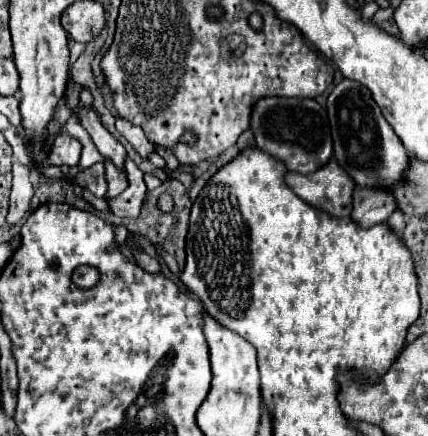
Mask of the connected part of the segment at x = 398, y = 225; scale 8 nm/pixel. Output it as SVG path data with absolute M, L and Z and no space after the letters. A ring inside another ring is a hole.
M394 211L394 213L392 213L392 217L388 219L388 225L390 225L390 229L392 229L398 237L402 237L402 231L404 231L404 225L406 225L404 215L402 215L400 211Z

